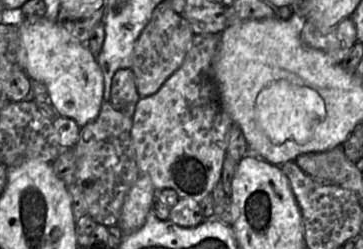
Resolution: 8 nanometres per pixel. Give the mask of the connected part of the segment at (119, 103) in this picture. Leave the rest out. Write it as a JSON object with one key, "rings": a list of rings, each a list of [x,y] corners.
{"rings":[[[132,68],[119,69],[114,74],[111,85],[110,102],[112,106],[132,118],[140,98]]]}

